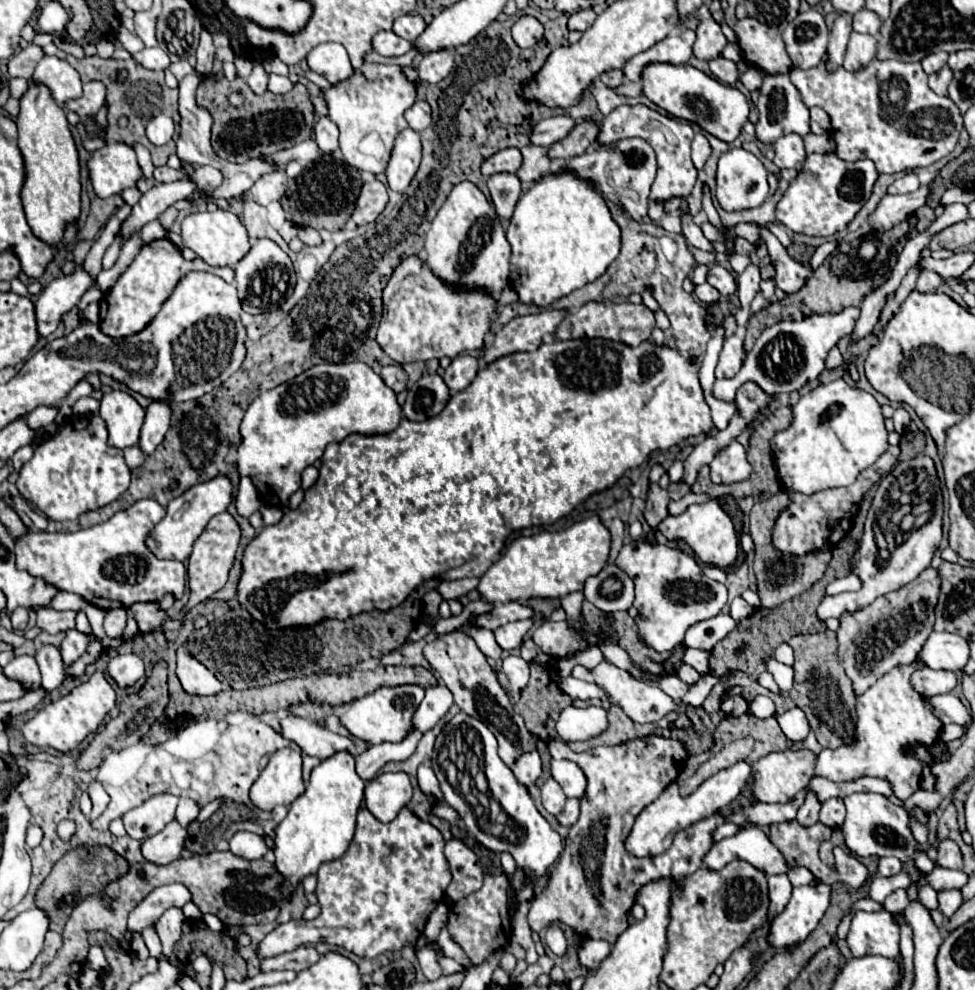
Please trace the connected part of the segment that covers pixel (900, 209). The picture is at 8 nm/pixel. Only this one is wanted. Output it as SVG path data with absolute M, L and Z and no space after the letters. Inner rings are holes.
M932 181L920 185L914 193L886 195L880 201L878 209L872 213L872 217L874 217L874 231L890 229L892 225L900 223L902 219L908 219L914 211L918 211L920 207L926 205L930 189L932 189Z

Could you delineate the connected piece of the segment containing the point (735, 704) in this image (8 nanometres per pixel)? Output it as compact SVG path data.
M732 687L732 689L724 695L720 709L722 709L726 715L734 715L734 717L738 717L738 715L742 715L742 713L748 711L748 703L742 699L740 691L742 691L740 687Z

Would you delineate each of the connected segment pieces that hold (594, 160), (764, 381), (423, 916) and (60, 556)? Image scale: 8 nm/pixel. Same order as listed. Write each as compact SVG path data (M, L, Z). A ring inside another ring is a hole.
M632 137L632 139L616 141L614 145L594 143L586 153L570 159L568 165L564 167L572 169L578 177L592 181L604 197L614 195L632 219L636 221L646 219L648 195L656 177L656 157L648 141L642 141L640 137Z
M846 307L846 309L842 309L842 313L810 315L810 317L802 319L802 321L778 321L776 325L768 327L756 339L752 351L744 355L742 369L740 369L740 373L734 379L730 379L730 381L716 381L714 383L714 397L722 399L722 401L732 401L736 389L742 383L746 383L746 381L756 383L768 395L780 395L780 393L800 391L806 383L810 383L810 381L814 381L814 379L820 377L820 373L826 369L826 355L828 355L828 351L832 347L836 347L836 343L842 337L846 337L846 335L850 335L854 331L858 315L860 315L858 307ZM784 339L790 339L794 343L792 351L788 351L784 347L784 351L774 353L770 361L762 361L760 359L760 355L762 355L762 351L764 351L764 347L768 343L778 343L778 341L784 341Z
M360 807L356 835L348 851L340 859L322 863L318 869L316 897L322 909L320 915L312 921L302 919L278 925L258 945L258 957L262 959L274 957L286 951L294 951L300 945L320 941L342 947L358 957L370 957L370 959L384 951L400 951L406 945L416 945L418 937L424 931L428 915L442 901L450 879L452 875L448 869L448 861L444 857L444 839L436 827L432 827L426 821L420 821L406 807L390 823L378 821L366 807Z
M142 499L118 511L110 521L76 533L28 533L16 541L16 567L34 577L44 577L58 589L78 593L88 603L102 609L130 607L138 601L160 603L166 595L180 599L188 577L184 563L158 559L146 545L150 529L154 529L164 515L166 509L158 505L158 501Z

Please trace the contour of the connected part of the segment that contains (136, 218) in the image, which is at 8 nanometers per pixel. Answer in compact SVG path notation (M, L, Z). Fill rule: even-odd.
M184 177L180 181L172 181L172 183L154 185L132 207L132 213L126 219L126 223L120 227L120 233L128 239L134 231L140 231L146 223L154 221L166 207L170 207L172 203L176 203L180 199L186 199L194 189L196 189L194 179L188 179L188 177Z

